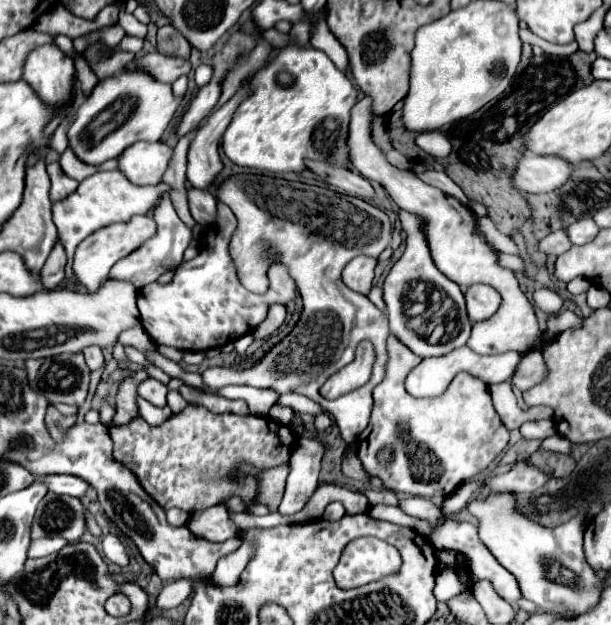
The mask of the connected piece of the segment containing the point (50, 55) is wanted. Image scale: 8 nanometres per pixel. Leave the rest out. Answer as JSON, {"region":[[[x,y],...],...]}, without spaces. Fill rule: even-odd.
{"region":[[[43,45],[37,47],[29,53],[25,67],[23,67],[23,79],[33,87],[33,91],[39,95],[39,99],[43,99],[43,103],[57,107],[55,117],[45,125],[43,133],[49,137],[65,119],[67,115],[71,115],[73,111],[73,101],[75,101],[75,65],[73,59],[69,55],[65,55],[57,45]]]}

